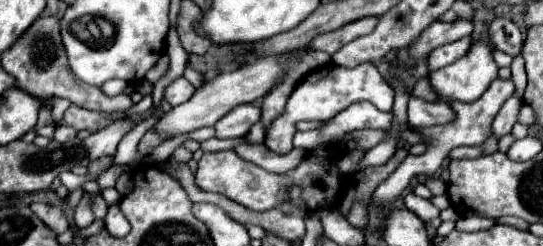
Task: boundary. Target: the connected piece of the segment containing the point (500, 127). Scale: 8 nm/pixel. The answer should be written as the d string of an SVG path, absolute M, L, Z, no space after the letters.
M510 96L508 102L504 102L504 106L500 108L500 112L496 114L496 118L492 122L492 136L502 138L502 136L510 134L512 126L516 124L516 114L518 114L522 104L524 102L520 98L516 98L516 96Z

